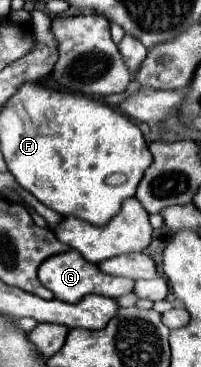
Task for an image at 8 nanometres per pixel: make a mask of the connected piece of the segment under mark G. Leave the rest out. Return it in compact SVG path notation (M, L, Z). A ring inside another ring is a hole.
M68 249L66 253L58 253L58 255L48 257L48 261L44 261L38 267L38 279L46 289L50 289L56 295L56 299L66 301L66 303L76 303L76 301L80 301L82 297L86 297L90 293L118 299L118 297L122 297L126 293L132 293L132 289L134 289L132 279L114 277L114 275L108 275L108 273L100 271L98 265L88 263L86 259L82 259L82 255L76 249Z

